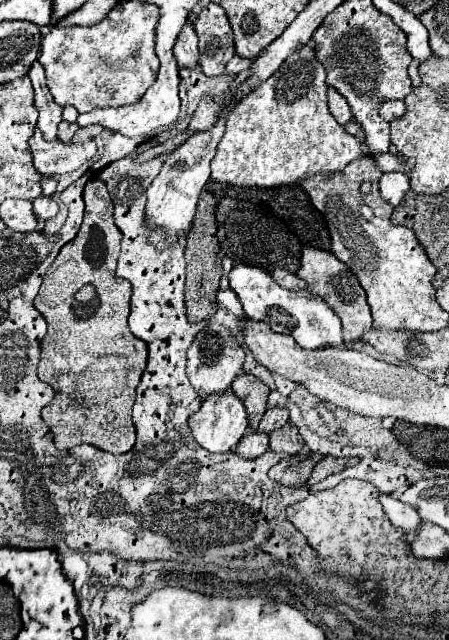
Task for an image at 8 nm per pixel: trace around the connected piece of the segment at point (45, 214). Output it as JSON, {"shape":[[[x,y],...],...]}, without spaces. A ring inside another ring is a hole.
{"shape":[[[38,197],[38,199],[34,199],[32,203],[34,203],[34,215],[36,215],[40,221],[54,219],[56,213],[58,213],[58,203],[56,203],[52,197]]]}

